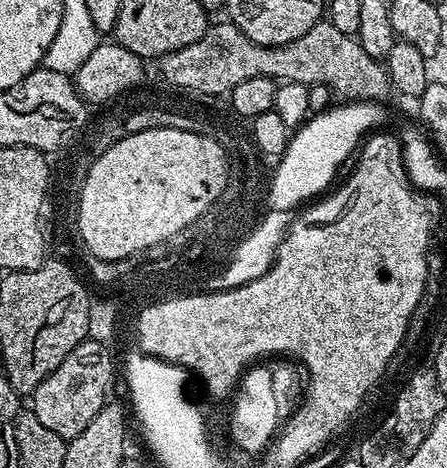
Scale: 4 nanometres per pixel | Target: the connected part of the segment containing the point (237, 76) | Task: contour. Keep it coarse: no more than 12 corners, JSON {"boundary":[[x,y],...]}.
{"boundary":[[328,21],[274,47],[231,22],[162,55],[162,77],[228,96],[251,77],[385,101],[389,73]]}

